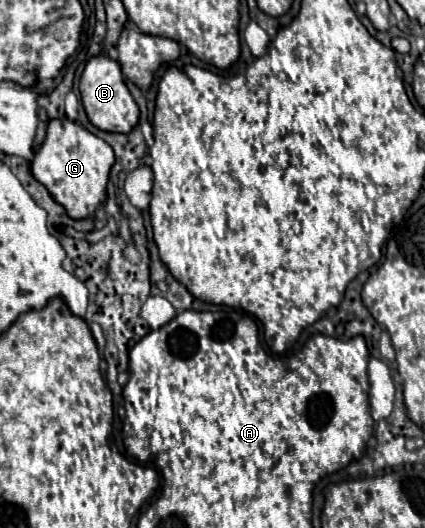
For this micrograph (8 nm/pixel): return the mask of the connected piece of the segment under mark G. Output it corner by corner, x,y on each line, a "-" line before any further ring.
65,118
49,122
47,138
31,162
31,172
73,220
83,220
93,216
99,204
107,202
107,180
113,164
113,150
105,140

